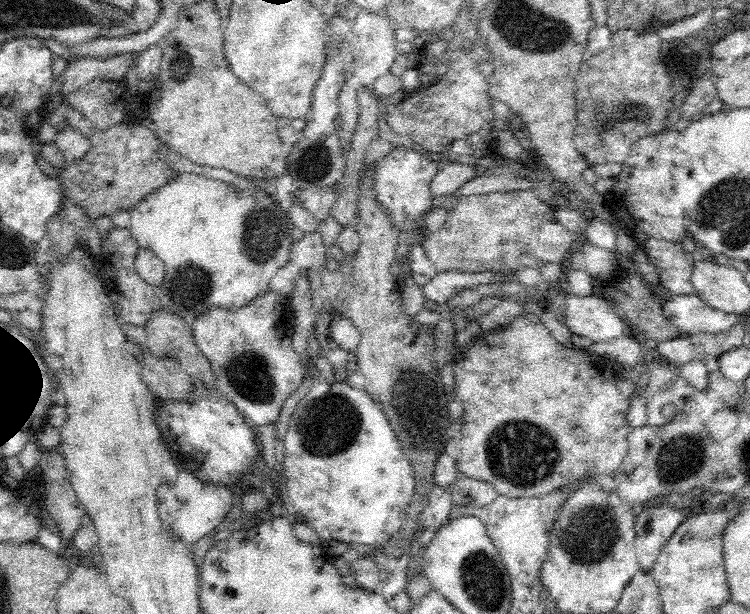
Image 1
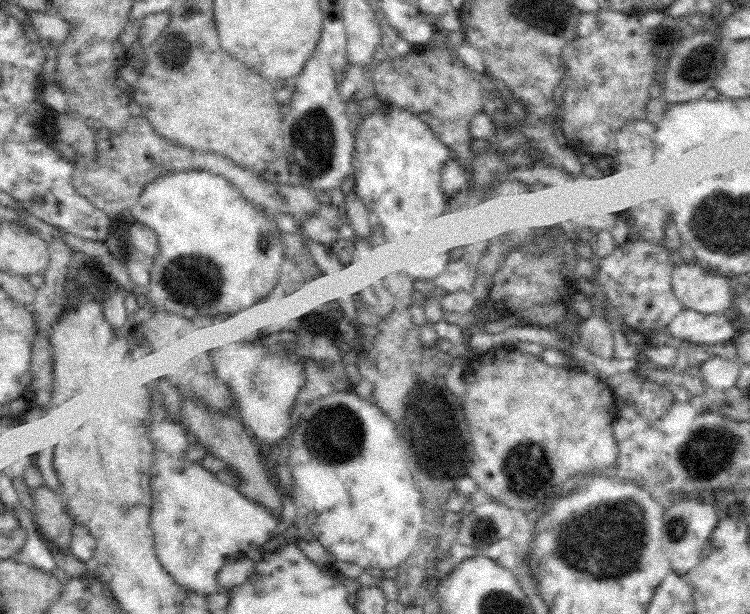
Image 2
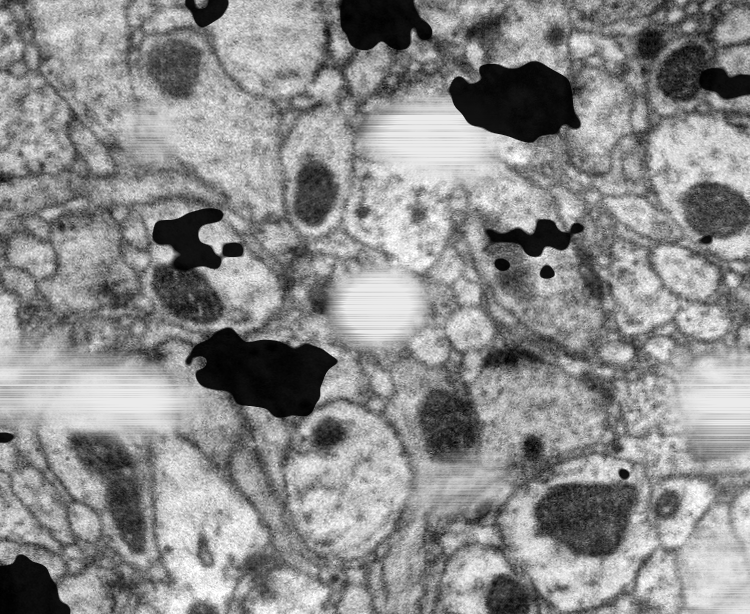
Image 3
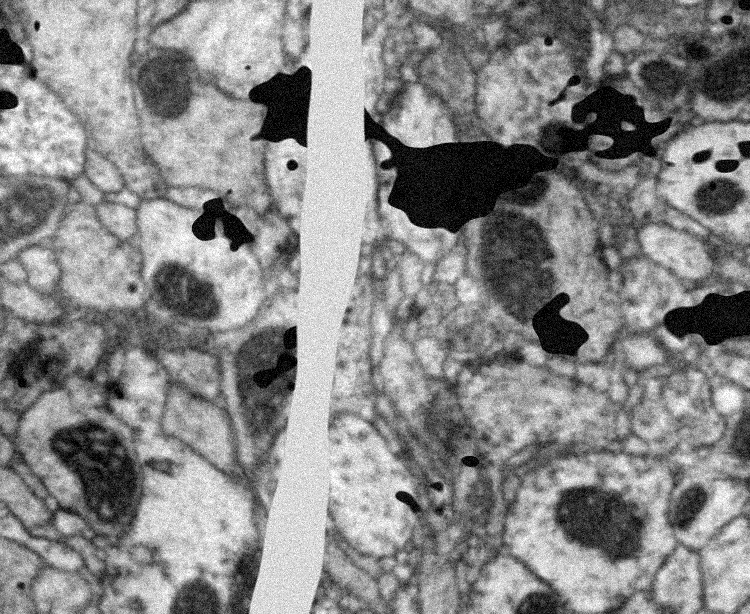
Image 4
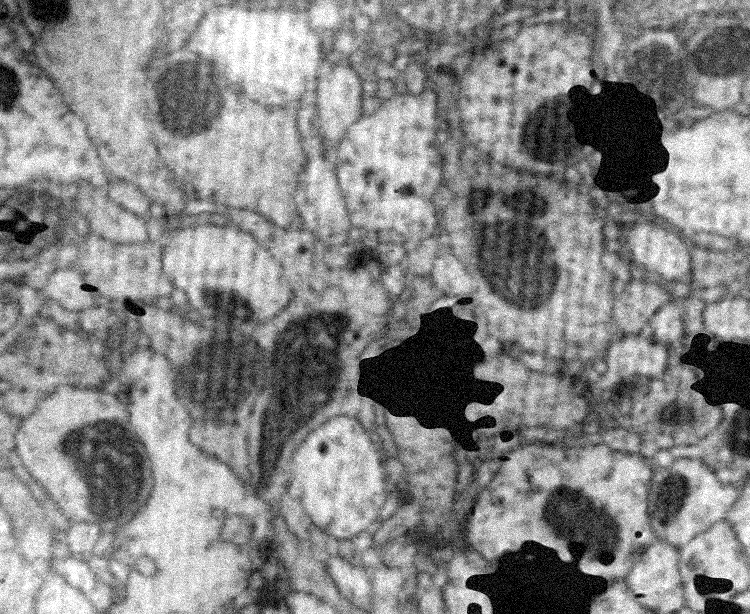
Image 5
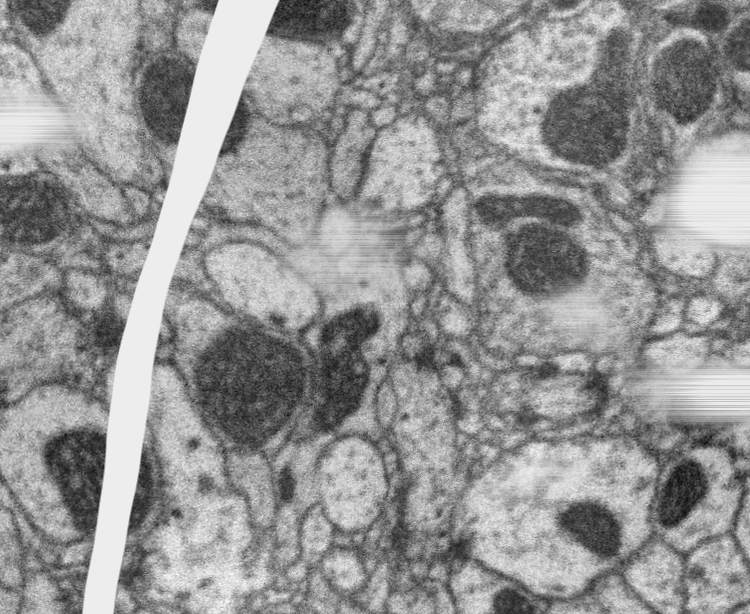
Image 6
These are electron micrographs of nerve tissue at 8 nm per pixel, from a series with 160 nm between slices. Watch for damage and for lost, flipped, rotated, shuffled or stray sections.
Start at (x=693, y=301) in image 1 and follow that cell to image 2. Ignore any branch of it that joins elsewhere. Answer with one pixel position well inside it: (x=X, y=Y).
(x=703, y=328)

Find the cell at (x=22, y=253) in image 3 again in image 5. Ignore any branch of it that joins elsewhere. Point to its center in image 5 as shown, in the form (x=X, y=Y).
(x=66, y=287)

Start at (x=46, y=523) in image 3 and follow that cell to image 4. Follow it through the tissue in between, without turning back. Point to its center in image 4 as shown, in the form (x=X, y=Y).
(x=33, y=514)

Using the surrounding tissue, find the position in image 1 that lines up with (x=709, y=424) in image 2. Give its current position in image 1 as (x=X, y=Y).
(x=717, y=420)

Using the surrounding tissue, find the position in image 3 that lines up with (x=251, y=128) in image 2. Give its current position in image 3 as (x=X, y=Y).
(x=250, y=149)

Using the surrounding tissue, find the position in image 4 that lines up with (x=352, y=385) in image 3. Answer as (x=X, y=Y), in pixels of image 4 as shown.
(x=349, y=386)

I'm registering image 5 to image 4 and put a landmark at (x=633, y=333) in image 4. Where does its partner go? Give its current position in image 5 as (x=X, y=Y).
(x=621, y=334)

